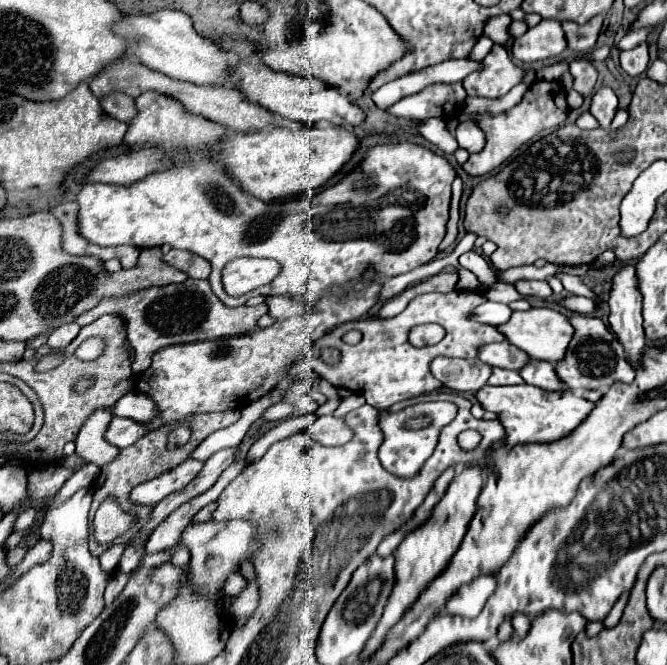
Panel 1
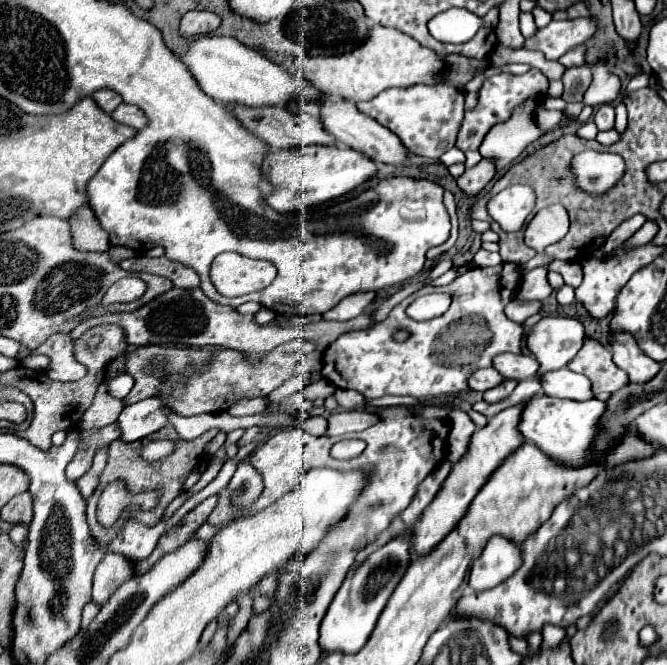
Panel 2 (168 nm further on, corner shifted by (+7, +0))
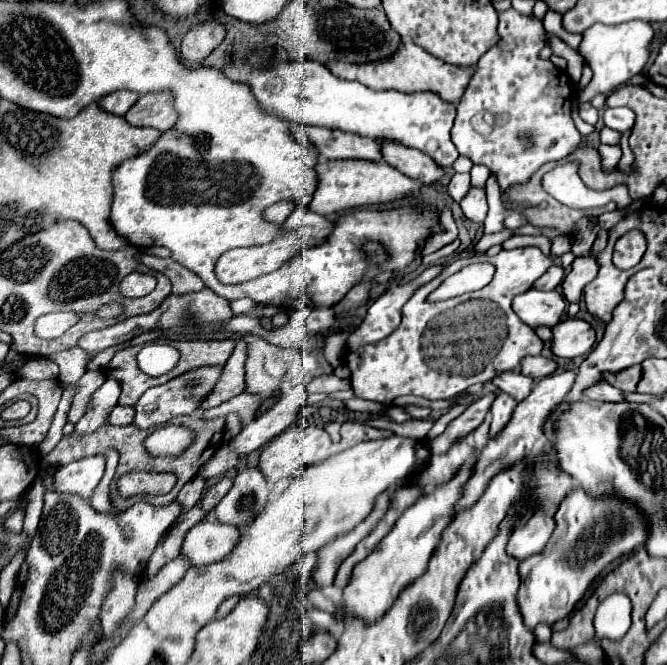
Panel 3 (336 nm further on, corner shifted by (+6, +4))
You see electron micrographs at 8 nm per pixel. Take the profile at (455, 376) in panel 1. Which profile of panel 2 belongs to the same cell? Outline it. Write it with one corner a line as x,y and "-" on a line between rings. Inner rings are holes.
484,368
484,370
476,370
476,374
468,380
472,390
480,390
486,392
498,384
502,384
506,378
496,370
496,368

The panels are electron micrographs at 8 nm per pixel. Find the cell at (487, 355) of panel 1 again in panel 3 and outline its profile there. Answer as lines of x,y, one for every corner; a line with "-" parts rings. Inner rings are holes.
529,356
521,360
521,374
531,376
531,378
545,378
553,374
557,368
555,360
547,360
543,356

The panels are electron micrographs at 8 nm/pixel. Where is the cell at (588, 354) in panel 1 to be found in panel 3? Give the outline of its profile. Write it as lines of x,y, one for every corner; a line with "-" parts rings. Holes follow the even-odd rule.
629,366
629,370
609,374
609,378
605,378
605,382
609,382
611,386
615,386
623,392
635,392
639,378
641,378
641,366

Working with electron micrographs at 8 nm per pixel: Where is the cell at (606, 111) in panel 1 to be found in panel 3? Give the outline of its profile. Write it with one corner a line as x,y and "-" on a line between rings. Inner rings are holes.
605,108
603,112
605,126
617,132
629,132
633,128
633,120
635,120
635,114
629,108

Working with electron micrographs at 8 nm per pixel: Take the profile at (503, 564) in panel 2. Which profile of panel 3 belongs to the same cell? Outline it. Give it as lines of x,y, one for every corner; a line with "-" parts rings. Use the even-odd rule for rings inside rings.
547,514
531,516
523,526
517,526
509,534
507,554
517,560
525,560
533,554
539,554
545,548
545,542
549,540
553,526
555,526
553,516

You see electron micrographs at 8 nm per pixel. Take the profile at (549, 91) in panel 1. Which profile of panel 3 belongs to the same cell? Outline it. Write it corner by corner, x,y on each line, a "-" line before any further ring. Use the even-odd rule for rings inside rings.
471,186
465,198
461,200
461,210
463,214
473,220
473,222
483,222
487,216
487,196
485,188
481,186

